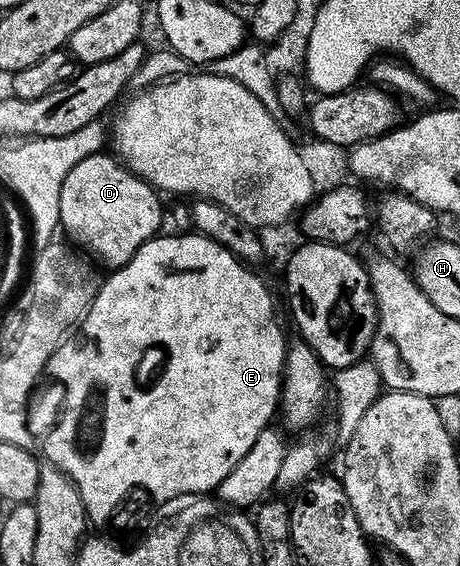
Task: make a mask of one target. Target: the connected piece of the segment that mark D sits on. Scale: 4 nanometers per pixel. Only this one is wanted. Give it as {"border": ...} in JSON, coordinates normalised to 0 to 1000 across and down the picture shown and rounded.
{"border":[[[230,269],[200,270],[154,297],[135,325],[128,345],[133,405],[204,445],[237,473],[254,473],[350,405],[346,350],[328,325],[280,302],[259,281]]]}

